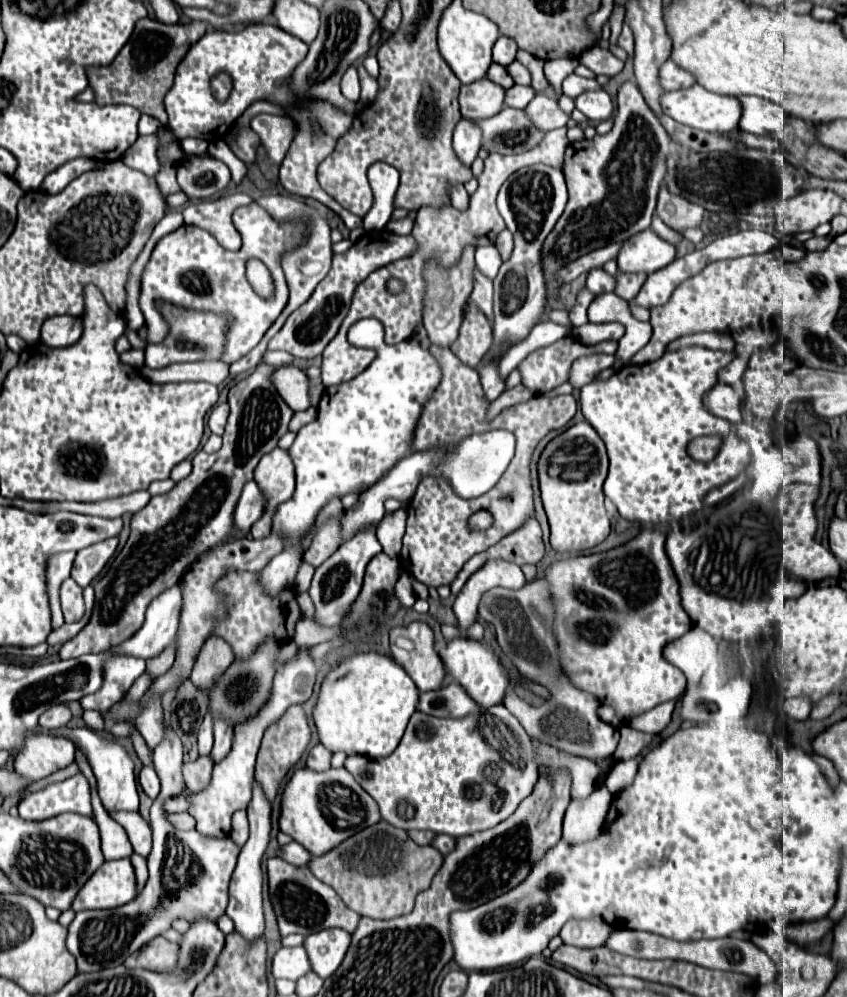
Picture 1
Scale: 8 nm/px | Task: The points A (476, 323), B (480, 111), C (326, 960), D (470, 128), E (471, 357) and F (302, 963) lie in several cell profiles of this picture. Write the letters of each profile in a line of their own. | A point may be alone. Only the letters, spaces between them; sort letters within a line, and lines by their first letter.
A E
B
C
D
F

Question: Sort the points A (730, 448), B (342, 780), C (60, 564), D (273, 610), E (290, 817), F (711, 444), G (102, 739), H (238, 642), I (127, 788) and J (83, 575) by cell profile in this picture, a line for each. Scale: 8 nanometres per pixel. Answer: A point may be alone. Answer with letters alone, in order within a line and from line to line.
A
B E
C
D H
F
G I
J

